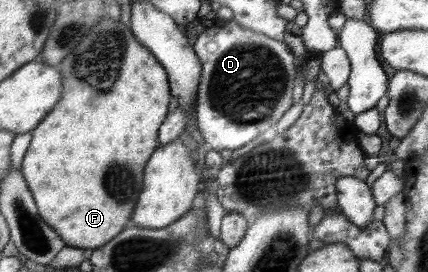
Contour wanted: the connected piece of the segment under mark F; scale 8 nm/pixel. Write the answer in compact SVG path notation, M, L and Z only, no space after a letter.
M104 16L95 27L84 36L84 40L76 47L72 54L64 58L57 67L62 75L62 96L58 103L46 114L46 117L31 131L32 140L27 149L23 161L23 172L28 180L28 189L34 195L35 204L40 217L49 227L56 230L61 241L70 247L80 247L91 252L94 248L100 248L108 244L114 237L119 236L122 231L129 226L132 212L135 211L136 204L139 203L139 195L143 191L143 175L147 167L150 155L156 149L156 137L158 137L158 127L163 125L164 115L168 111L170 103L170 91L168 89L167 70L158 58L136 39L132 33L130 23L124 25L118 20L112 20Z

